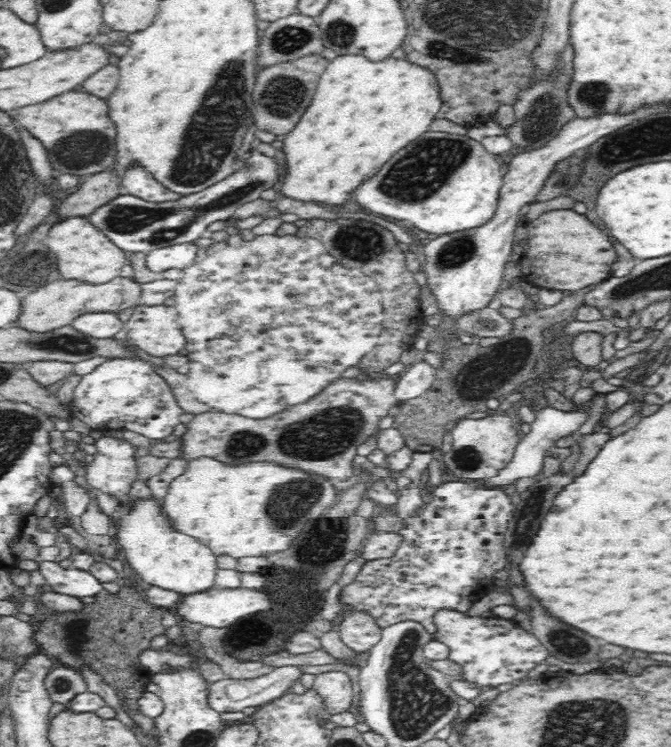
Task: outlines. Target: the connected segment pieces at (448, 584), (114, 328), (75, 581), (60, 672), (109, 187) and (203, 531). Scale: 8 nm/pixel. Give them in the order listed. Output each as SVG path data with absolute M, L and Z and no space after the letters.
M448 481L447 483L442 483L432 490L432 496L433 499L428 504L424 504L418 511L416 517L404 520L403 529L400 531L403 541L400 548L396 551L396 554L392 558L366 561L361 571L357 574L355 581L346 585L339 597L340 602L350 604L353 610L365 610L369 612L382 628L390 626L390 624L402 622L402 620L415 620L423 624L424 628L433 635L437 631L433 617L436 610L450 608L458 612L467 613L473 608L474 603L481 595L484 595L492 588L492 582L490 581L492 574L497 570L504 569L504 549L502 549L502 542L509 520L513 516L514 506L510 501L511 497L504 493L502 489L486 490L482 489L482 487L478 485L478 482L463 481Z
M88 313L74 320L71 327L88 338L108 340L114 338L122 328L124 329L124 323L117 315L110 313Z
M38 561L38 572L57 593L92 598L102 590L101 582L88 570L63 569L54 561Z
M64 666L56 668L45 680L45 690L52 704L66 704L75 696L87 692L81 674Z
M113 169L88 176L78 191L57 207L60 218L94 214L96 210L122 197L120 188L122 188L121 176Z
M200 457L191 459L187 466L186 472L170 483L169 493L162 500L165 505L165 513L170 515L173 520L173 527L182 534L197 538L202 544L212 549L215 555L228 554L234 558L242 558L242 556L267 556L270 552L282 552L290 546L290 542L302 532L304 525L308 520L320 518L320 515L337 503L336 488L334 481L326 475L314 474L313 471L300 470L300 468L288 468L276 462L248 462L248 464L226 464L226 462L218 462L218 459L210 457Z

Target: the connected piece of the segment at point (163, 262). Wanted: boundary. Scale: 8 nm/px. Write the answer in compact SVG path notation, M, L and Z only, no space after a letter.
M194 242L173 244L147 253L146 265L158 274L166 268L183 270L196 260L198 252L200 249Z

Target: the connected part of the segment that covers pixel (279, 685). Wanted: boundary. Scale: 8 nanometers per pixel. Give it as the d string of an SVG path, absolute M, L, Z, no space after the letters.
M284 666L264 676L252 676L250 680L225 678L211 684L209 705L220 714L261 707L289 692L293 681L301 675L296 667Z

